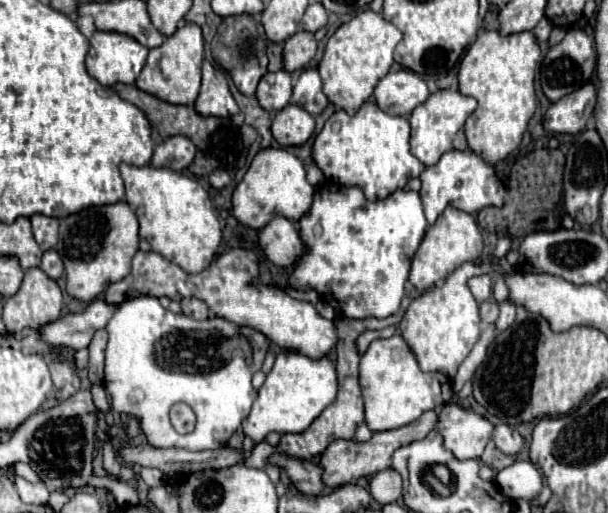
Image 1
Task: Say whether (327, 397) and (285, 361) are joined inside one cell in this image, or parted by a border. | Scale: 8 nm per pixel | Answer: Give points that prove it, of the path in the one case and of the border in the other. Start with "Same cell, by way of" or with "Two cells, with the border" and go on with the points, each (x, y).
Same cell, by way of (291, 364), (283, 369)

